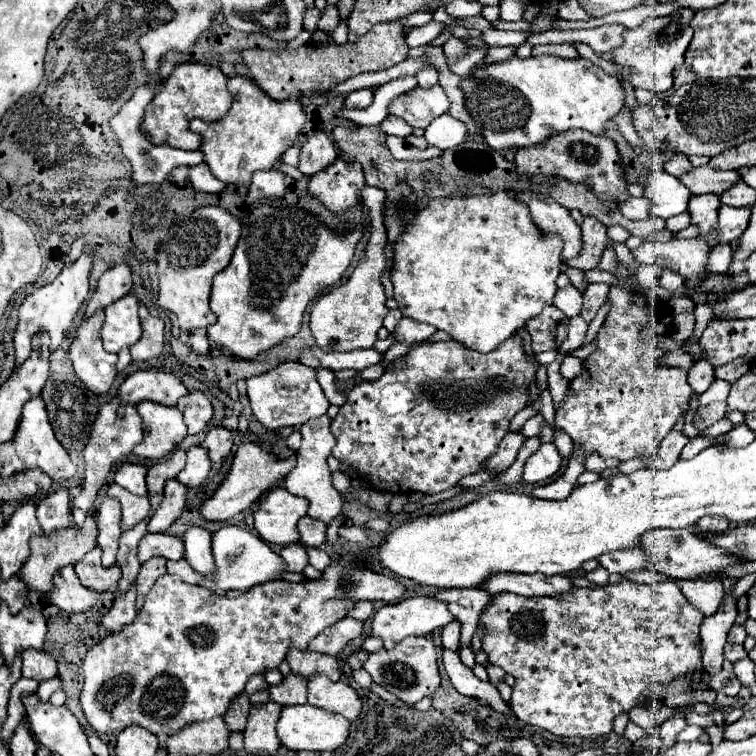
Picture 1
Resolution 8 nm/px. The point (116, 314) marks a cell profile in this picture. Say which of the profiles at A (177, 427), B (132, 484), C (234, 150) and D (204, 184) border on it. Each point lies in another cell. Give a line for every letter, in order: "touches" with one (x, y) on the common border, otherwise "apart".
A: apart
B: apart
C: apart
D: apart

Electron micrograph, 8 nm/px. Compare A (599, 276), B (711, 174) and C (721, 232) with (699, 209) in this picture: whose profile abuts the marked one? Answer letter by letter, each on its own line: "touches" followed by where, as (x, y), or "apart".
A: apart
B: touches (707, 193)
C: touches (716, 222)

